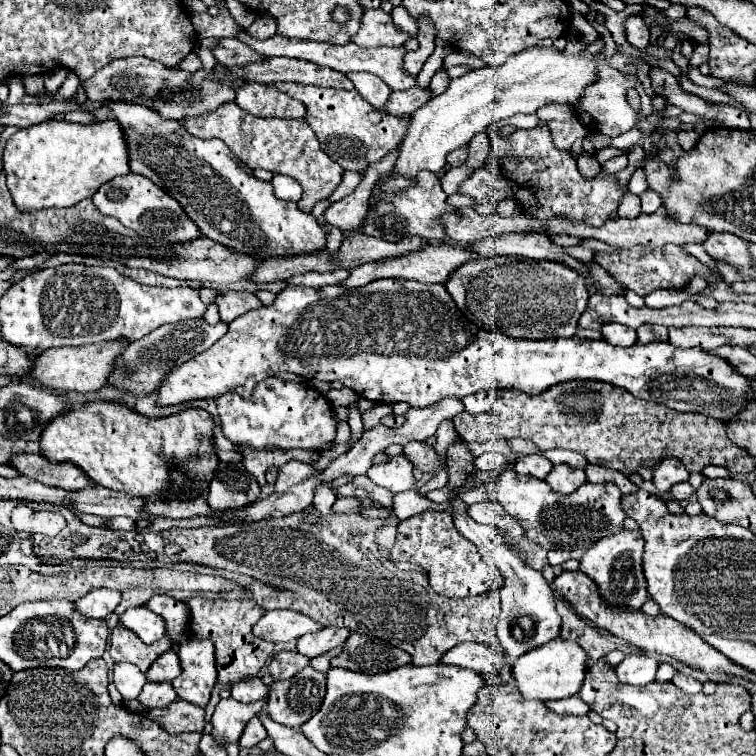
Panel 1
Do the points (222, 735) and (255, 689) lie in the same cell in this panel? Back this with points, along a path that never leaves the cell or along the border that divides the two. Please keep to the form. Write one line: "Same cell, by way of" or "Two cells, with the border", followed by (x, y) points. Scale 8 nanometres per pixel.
Two cells, with the border (231, 697), (235, 701), (243, 702), (245, 705), (253, 704), (254, 702), (259, 702), (267, 699)

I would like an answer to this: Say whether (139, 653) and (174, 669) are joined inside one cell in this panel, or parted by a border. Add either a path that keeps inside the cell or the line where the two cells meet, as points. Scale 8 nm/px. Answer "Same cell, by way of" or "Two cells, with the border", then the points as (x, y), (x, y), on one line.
Two cells, with the border (145, 673), (150, 669), (154, 660), (158, 659), (158, 656), (174, 649)

